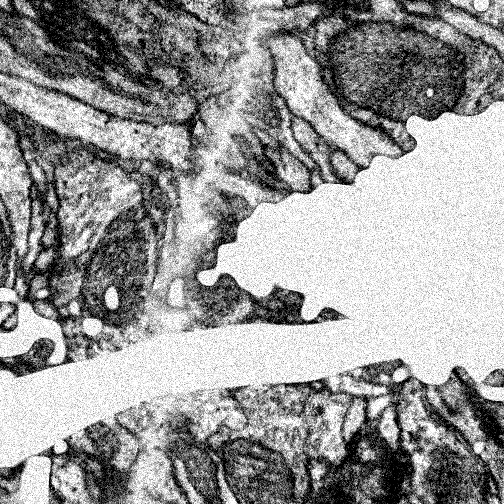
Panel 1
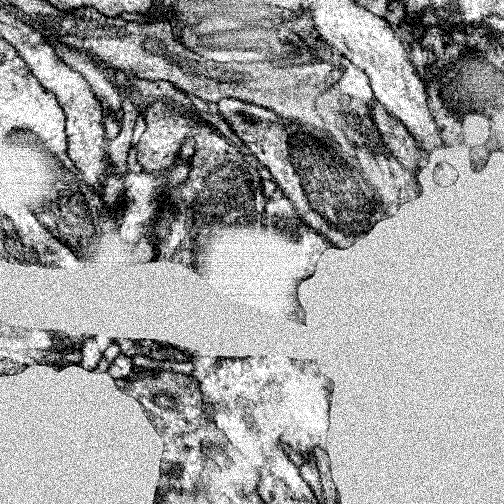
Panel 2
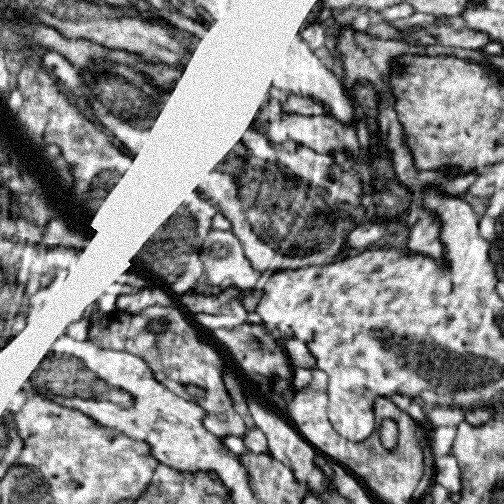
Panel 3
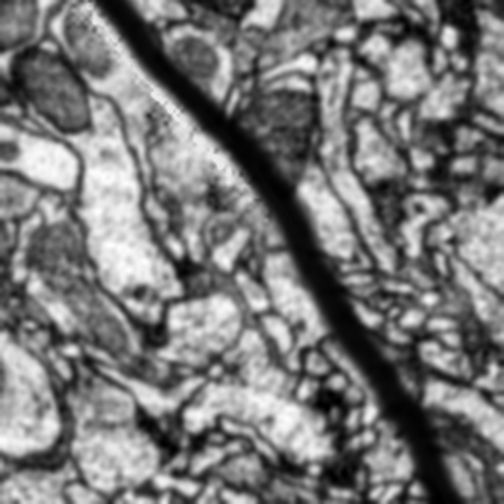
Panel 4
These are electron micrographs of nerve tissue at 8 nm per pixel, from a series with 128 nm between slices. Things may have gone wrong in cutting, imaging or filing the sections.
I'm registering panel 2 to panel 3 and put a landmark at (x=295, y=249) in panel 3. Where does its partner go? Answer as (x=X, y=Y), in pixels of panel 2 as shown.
(x=353, y=232)

